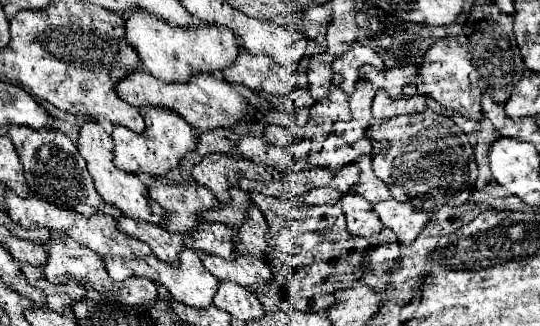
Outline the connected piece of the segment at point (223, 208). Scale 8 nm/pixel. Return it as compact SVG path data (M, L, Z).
M232 187L230 189L230 201L228 203L220 203L218 207L214 207L214 211L202 211L202 219L204 221L218 221L224 223L228 227L238 227L244 221L244 213L248 209L248 201L250 201L250 193Z

